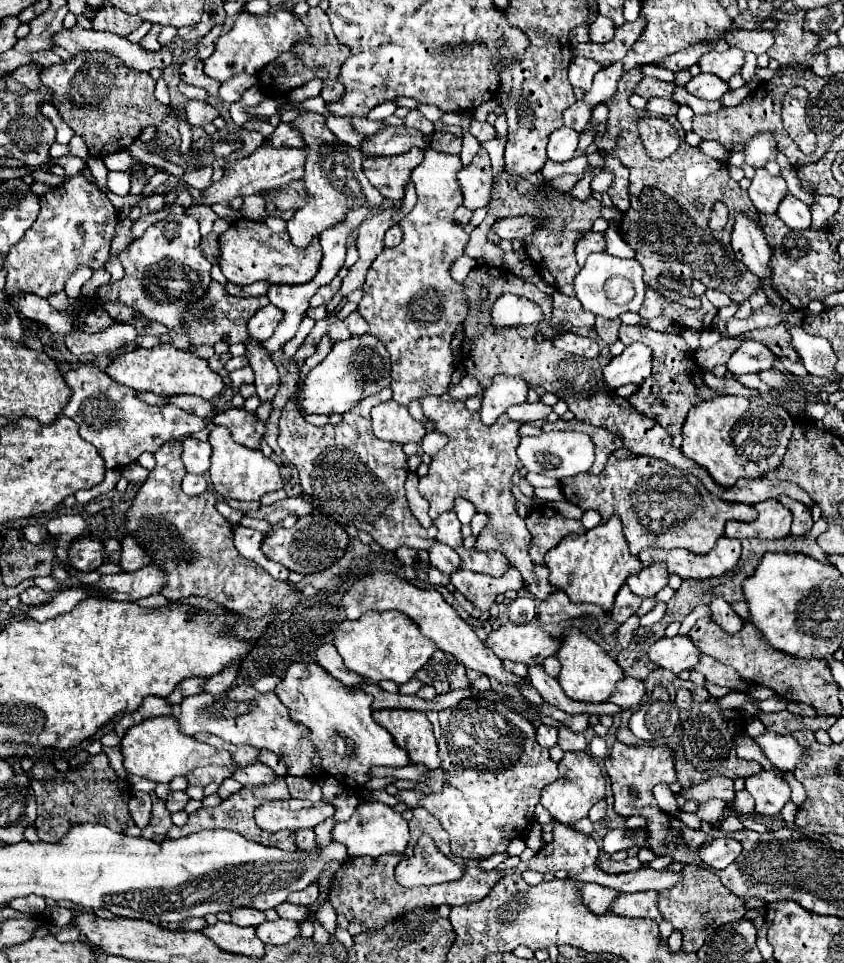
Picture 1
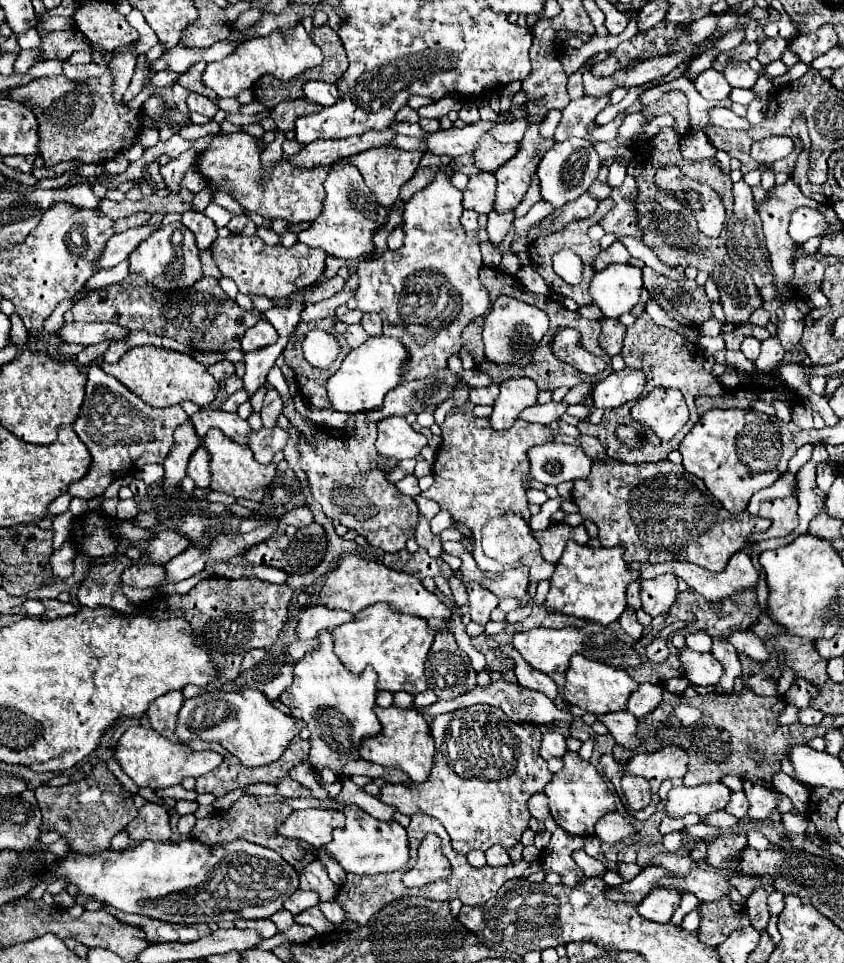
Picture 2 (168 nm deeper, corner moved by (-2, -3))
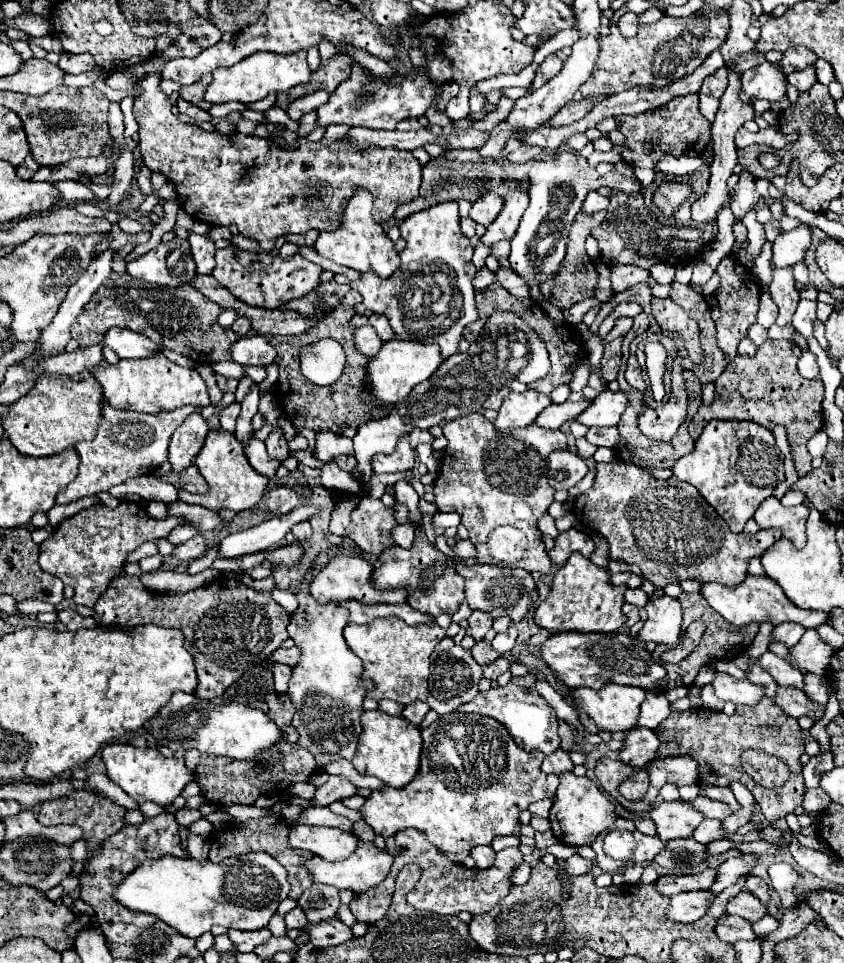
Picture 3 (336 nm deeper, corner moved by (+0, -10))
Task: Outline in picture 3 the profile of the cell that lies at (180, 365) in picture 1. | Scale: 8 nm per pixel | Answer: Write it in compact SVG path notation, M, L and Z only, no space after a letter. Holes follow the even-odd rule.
M154 353L152 357L144 357L136 361L122 359L116 365L98 365L92 369L92 375L102 385L106 401L110 401L110 405L116 405L118 409L160 413L160 411L178 409L182 405L196 405L196 407L210 405L208 387L204 379L198 375L198 371L180 367L168 361L162 353Z

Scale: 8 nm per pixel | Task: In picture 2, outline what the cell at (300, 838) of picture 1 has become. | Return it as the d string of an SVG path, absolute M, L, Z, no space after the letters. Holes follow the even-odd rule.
M314 860L312 864L308 864L302 874L300 874L300 888L302 890L312 890L320 896L320 902L328 902L334 900L338 896L338 884L334 884L328 878L326 866L320 860Z

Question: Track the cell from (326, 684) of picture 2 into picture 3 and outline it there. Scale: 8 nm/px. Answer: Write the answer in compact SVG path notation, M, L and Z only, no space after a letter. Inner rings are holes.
M304 591L296 593L296 597L300 605L290 619L288 635L300 647L302 657L292 669L286 695L296 707L292 725L298 731L298 743L314 755L316 767L324 769L328 763L354 759L362 733L362 701L374 687L374 681L362 679L362 661L348 649L342 637L342 629L348 625L348 609L340 605L320 605Z

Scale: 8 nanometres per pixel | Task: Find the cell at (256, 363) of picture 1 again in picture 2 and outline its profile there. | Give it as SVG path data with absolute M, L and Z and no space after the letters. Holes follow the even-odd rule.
M268 390L264 404L262 404L262 412L260 412L266 428L276 428L276 420L282 414L282 408L284 408L284 402L282 402L280 394L276 390Z

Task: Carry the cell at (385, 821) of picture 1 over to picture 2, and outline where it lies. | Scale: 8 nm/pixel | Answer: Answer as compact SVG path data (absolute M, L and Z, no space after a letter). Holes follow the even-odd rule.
M350 804L344 810L346 828L334 832L334 840L326 844L328 854L346 870L358 876L394 872L408 864L408 836L406 830L398 822L382 822L360 810L358 806Z

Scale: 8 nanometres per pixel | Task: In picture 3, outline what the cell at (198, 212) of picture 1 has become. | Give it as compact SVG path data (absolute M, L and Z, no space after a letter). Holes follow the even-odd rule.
M190 231L188 243L192 249L192 257L196 261L196 273L212 273L216 245L208 239L208 235L198 235L194 231Z

